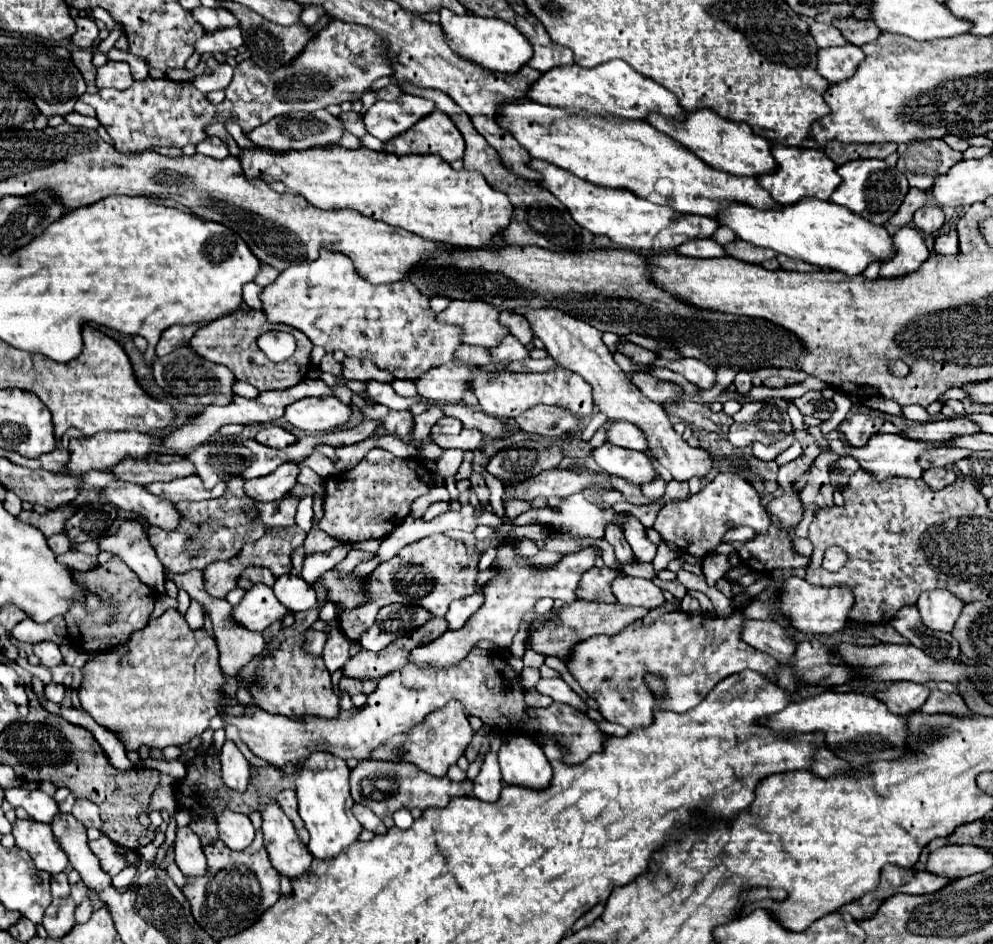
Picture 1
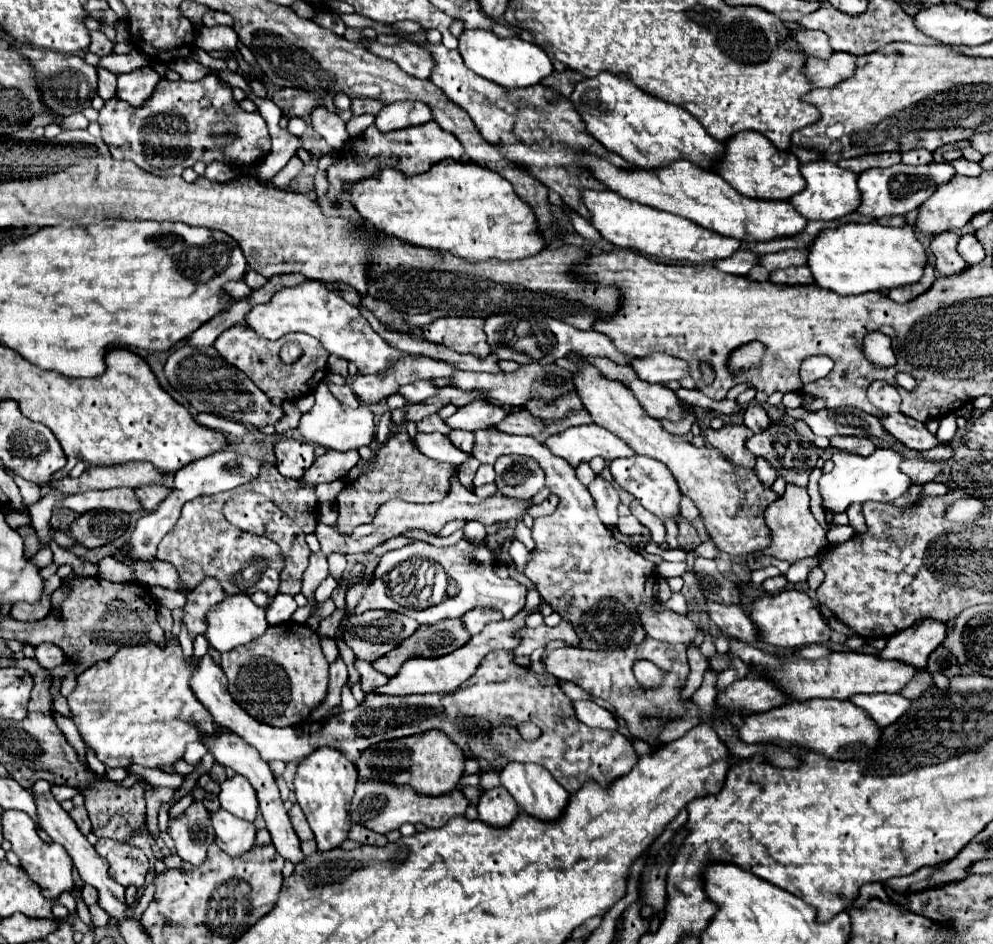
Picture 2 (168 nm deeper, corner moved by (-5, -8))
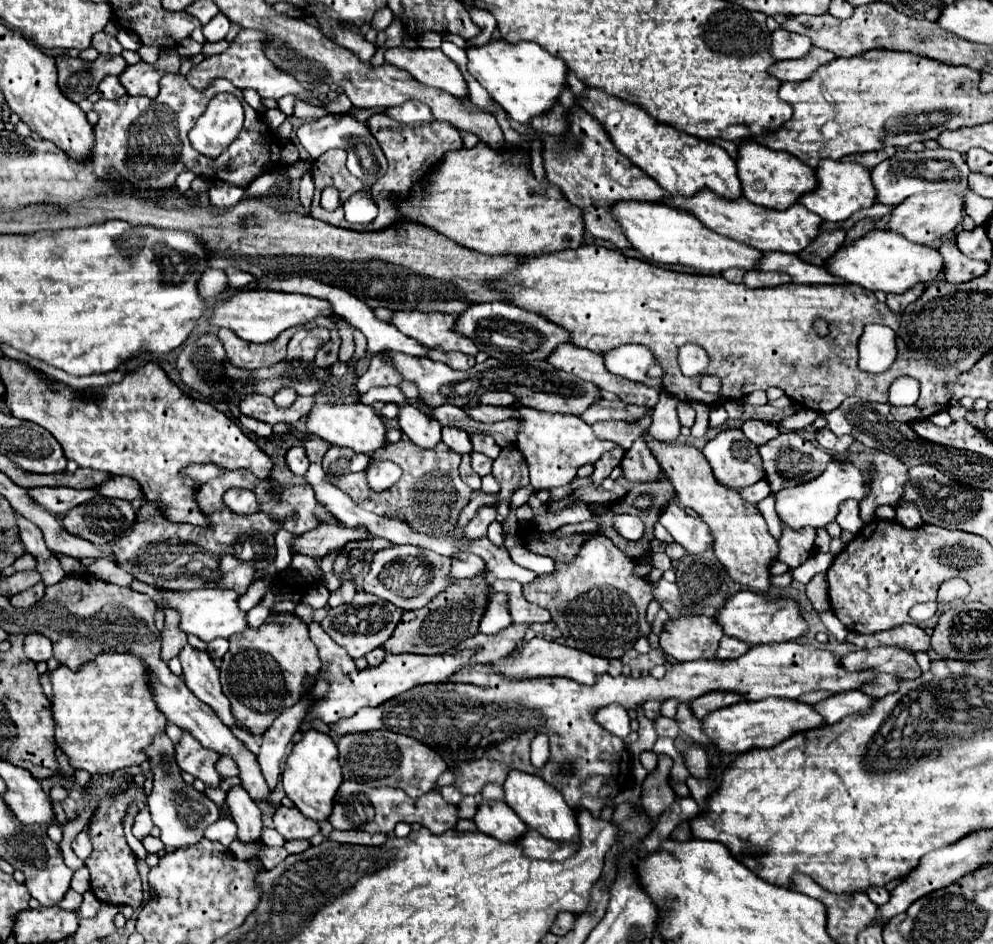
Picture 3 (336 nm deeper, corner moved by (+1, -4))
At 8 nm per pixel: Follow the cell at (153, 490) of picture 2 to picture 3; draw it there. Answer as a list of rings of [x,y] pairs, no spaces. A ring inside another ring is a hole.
[[[111,475],[103,483],[99,483],[99,487],[95,487],[95,489],[99,491],[99,495],[109,497],[109,499],[125,499],[125,501],[143,499],[139,483],[135,483],[131,477]]]

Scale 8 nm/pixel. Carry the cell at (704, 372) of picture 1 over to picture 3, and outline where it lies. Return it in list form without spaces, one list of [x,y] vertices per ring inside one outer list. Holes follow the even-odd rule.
[[[621,345],[603,353],[603,359],[607,371],[637,383],[647,383],[647,369],[655,363],[653,353],[643,345]]]

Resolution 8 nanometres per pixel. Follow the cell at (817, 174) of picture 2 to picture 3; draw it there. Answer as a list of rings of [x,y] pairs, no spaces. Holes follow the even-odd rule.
[[[825,159],[825,161],[819,163],[819,167],[815,171],[817,171],[819,185],[817,185],[815,191],[803,195],[799,199],[799,203],[805,205],[809,211],[821,215],[825,221],[829,221],[829,223],[843,223],[853,213],[875,205],[875,187],[871,183],[871,171],[865,169],[863,165],[849,163],[849,161]]]

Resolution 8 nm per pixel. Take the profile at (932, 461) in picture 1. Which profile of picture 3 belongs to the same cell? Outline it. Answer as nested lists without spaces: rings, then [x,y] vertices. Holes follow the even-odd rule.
[[[881,451],[849,453],[847,461],[861,471],[867,471],[870,466],[875,469],[874,476],[868,480],[871,492],[867,499],[860,503],[860,517],[863,522],[868,523],[874,518],[877,505],[893,505],[901,497],[907,479],[907,465]]]

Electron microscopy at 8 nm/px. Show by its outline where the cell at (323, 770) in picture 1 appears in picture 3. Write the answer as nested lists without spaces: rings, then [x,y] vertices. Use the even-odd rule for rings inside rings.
[[[307,729],[303,731],[303,737],[299,743],[293,745],[287,763],[285,763],[285,775],[283,775],[283,787],[287,797],[295,803],[295,807],[313,821],[325,821],[331,815],[333,797],[343,781],[341,777],[341,765],[337,759],[337,745],[335,741],[321,731]]]

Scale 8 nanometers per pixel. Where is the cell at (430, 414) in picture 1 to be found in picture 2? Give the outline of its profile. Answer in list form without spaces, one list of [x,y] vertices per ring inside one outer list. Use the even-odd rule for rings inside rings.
[[[473,401],[465,407],[459,407],[449,419],[445,419],[449,429],[477,431],[493,427],[501,421],[501,407],[489,401]]]

